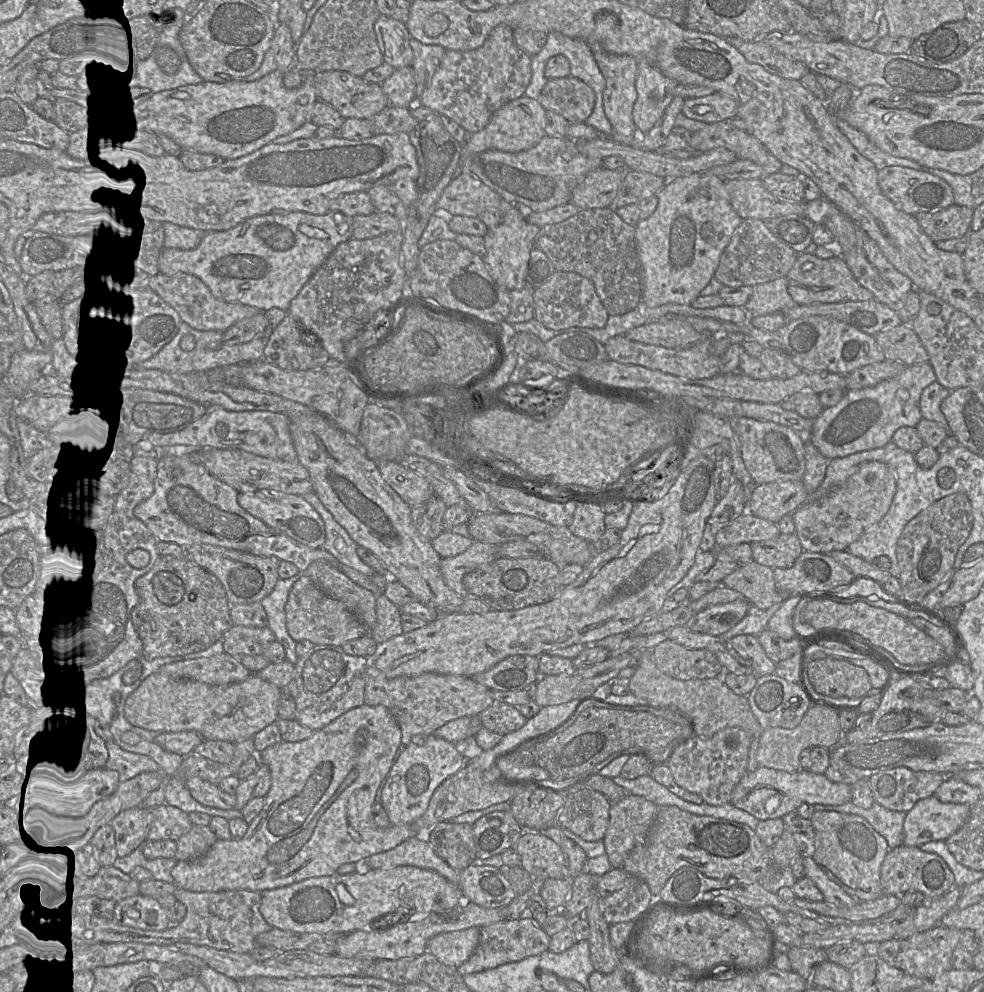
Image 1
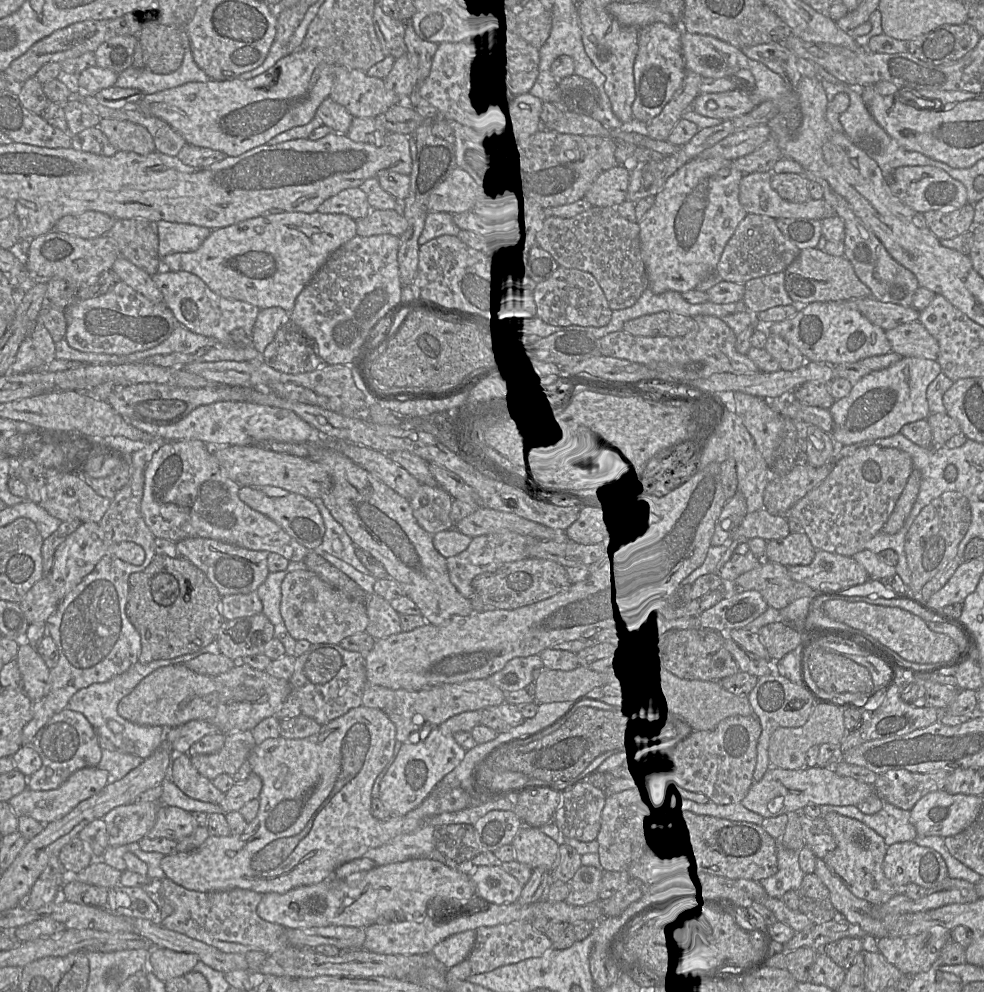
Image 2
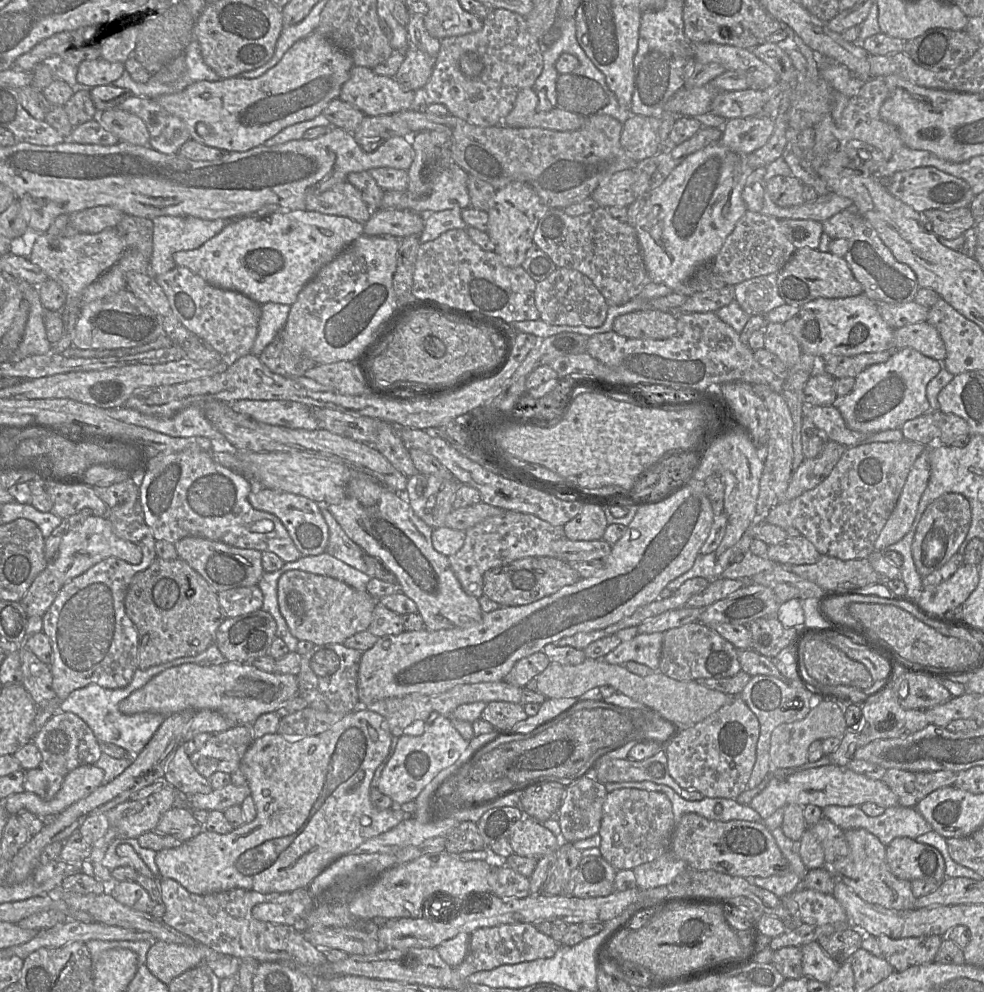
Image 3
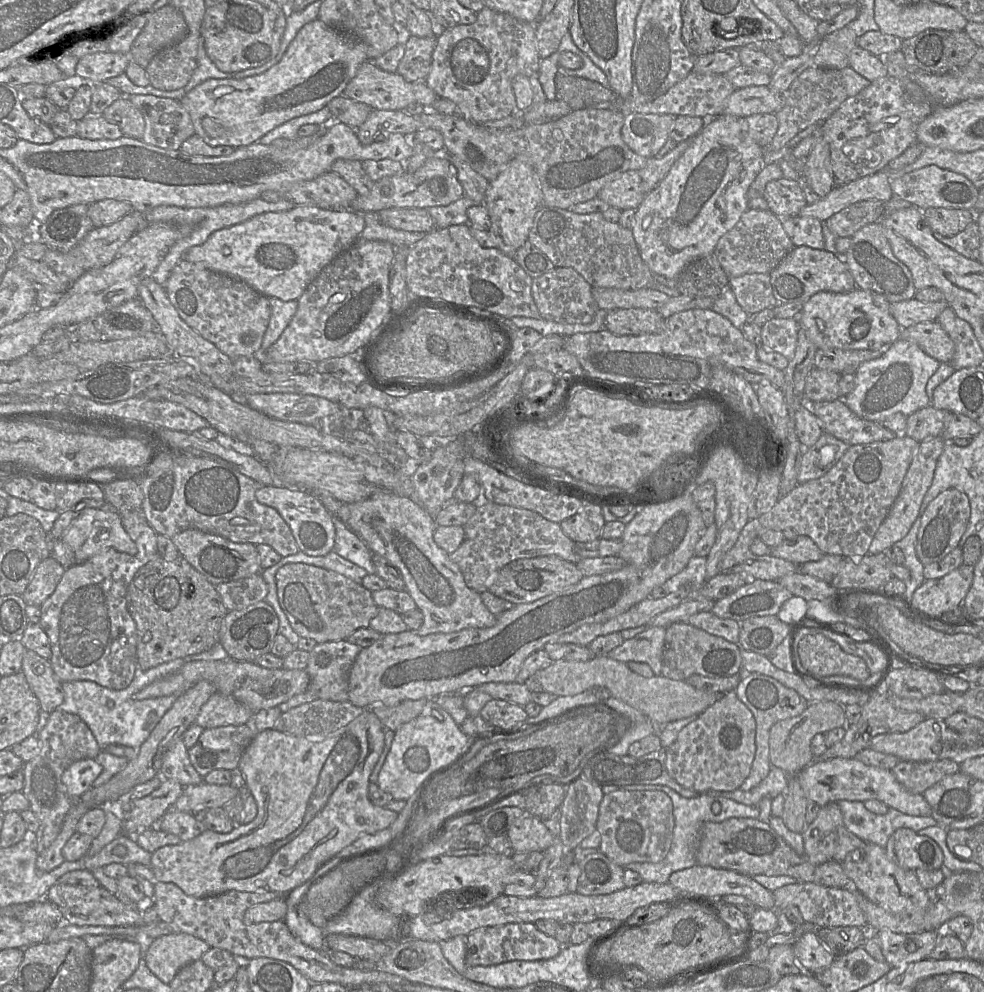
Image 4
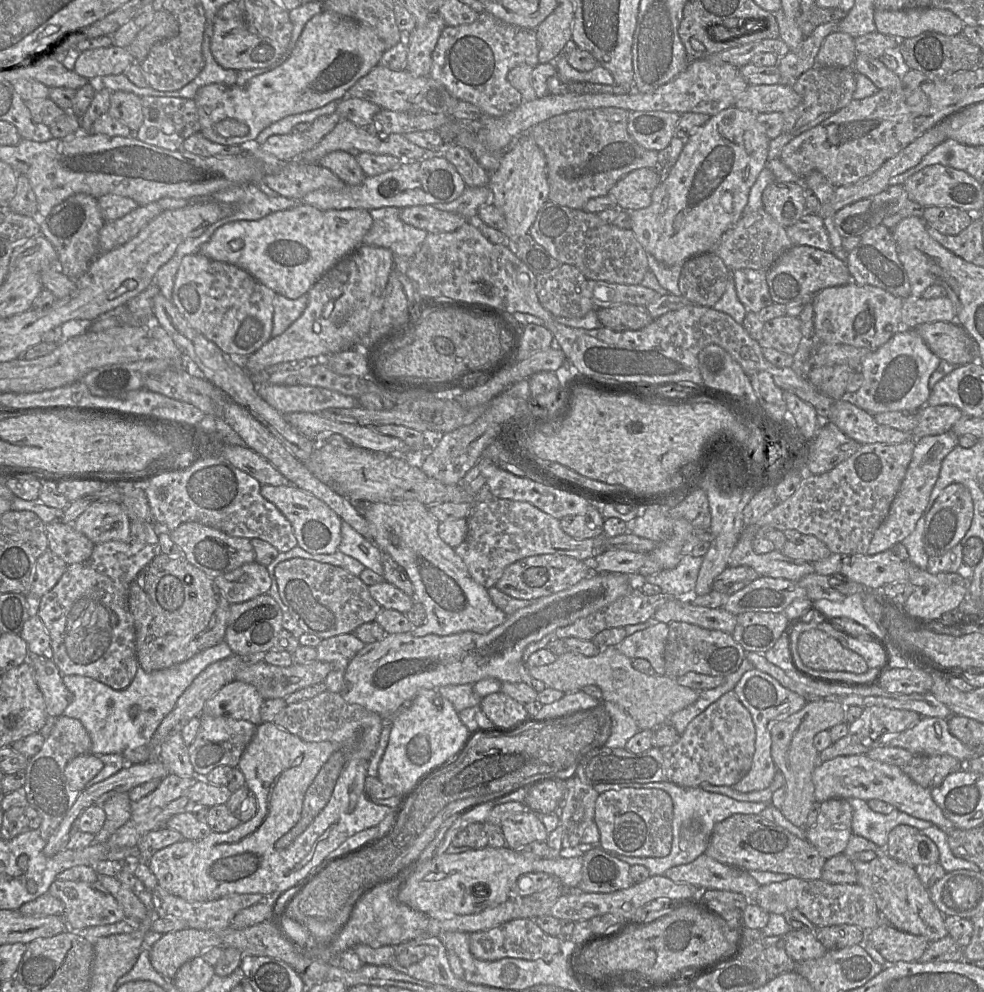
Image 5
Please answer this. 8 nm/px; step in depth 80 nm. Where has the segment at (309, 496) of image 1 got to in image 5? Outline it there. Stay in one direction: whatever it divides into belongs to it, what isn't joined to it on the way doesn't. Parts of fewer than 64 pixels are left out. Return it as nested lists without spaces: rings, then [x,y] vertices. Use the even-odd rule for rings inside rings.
[[[342,521],[341,525],[341,543],[338,550],[383,576],[384,569],[380,548],[372,540],[363,537],[344,521]]]

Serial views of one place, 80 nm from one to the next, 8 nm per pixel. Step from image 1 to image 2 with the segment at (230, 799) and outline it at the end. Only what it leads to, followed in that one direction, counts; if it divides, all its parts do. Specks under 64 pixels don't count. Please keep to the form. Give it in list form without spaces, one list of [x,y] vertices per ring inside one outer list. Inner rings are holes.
[[[188,753],[174,756],[168,778],[184,794],[195,800],[219,805],[225,795],[197,771]]]

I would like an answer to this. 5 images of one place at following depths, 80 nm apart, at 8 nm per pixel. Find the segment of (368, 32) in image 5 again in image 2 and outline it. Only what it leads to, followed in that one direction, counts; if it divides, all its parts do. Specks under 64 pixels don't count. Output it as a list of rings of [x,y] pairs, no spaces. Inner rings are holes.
[[[298,49],[254,78],[189,82],[176,88],[144,95],[138,104],[143,113],[169,124],[183,136],[187,144],[218,150],[227,156],[239,156],[266,144],[284,131],[308,124],[315,117],[320,104],[330,96],[334,83],[333,67],[321,60],[314,51]]]

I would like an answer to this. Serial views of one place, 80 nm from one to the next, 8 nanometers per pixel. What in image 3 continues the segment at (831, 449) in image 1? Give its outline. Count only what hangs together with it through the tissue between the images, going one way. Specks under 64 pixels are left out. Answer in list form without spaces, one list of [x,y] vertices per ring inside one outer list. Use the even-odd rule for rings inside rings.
[[[913,348],[892,351],[890,358],[863,370],[856,378],[852,391],[839,398],[834,406],[840,411],[849,429],[873,435],[885,430],[901,429],[907,421],[928,413],[930,403],[926,387],[942,369],[942,362],[927,357]]]

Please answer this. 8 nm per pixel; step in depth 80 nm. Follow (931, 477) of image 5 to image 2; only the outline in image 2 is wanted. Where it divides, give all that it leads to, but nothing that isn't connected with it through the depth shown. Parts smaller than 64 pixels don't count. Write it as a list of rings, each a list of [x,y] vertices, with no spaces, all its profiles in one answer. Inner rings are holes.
[[[917,469],[911,472],[904,490],[900,494],[893,512],[884,525],[882,531],[886,534],[897,533],[904,525],[919,493],[921,473]]]

